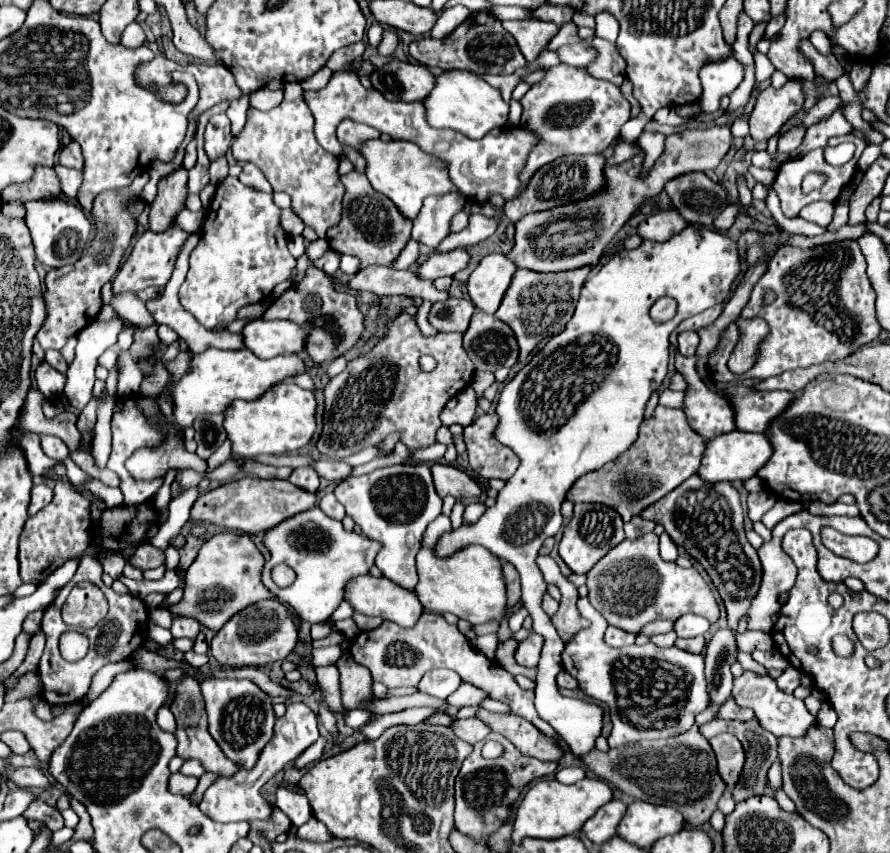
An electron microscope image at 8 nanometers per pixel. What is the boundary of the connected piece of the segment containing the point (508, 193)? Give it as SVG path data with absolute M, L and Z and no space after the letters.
M352 62L336 70L326 88L316 90L316 92L304 92L302 96L316 120L314 132L324 150L332 154L340 154L340 142L336 138L336 124L340 120L350 118L350 120L364 122L384 134L390 134L396 140L414 142L426 154L432 154L444 160L448 166L450 180L472 202L486 202L488 194L492 192L502 194L504 198L516 196L520 188L518 172L524 166L524 160L532 144L536 144L536 136L520 126L518 128L494 128L480 140L470 140L464 134L452 132L452 130L436 130L428 126L428 122L424 120L424 106L420 102L400 102L400 100L390 102L382 94L370 94L370 90L366 90L356 78Z

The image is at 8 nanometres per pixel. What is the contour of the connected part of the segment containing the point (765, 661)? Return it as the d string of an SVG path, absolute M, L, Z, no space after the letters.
M755 650L752 653L752 658L756 660L759 664L762 664L767 670L772 668L781 669L782 671L785 670L790 663L780 652L776 650L771 651L758 651Z

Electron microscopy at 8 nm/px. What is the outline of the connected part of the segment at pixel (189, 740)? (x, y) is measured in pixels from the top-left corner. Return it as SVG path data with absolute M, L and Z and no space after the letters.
M184 676L180 680L180 684L176 686L176 696L170 704L170 710L176 718L176 740L178 740L178 756L182 756L184 760L188 758L198 758L202 760L204 768L208 768L208 772L218 772L220 776L232 776L238 768L234 766L232 760L228 760L228 756L224 756L224 752L220 750L220 746L216 744L216 740L212 740L210 732L208 732L208 722L206 722L206 708L204 708L204 698L200 692L200 684L196 678L192 676Z

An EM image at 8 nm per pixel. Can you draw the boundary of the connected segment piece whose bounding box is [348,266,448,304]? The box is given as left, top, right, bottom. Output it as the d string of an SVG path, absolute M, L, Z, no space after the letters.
M368 266L352 276L348 282L350 290L364 290L376 296L392 296L404 294L410 298L420 298L428 302L444 302L448 300L448 292L438 292L432 282L420 280L412 270L392 270L384 266Z

